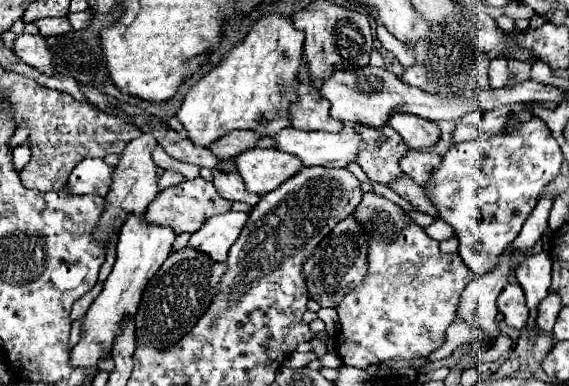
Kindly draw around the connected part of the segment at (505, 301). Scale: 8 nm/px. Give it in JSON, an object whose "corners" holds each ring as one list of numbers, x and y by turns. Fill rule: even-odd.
{"corners":[[508,283,498,297,498,311,512,329,522,329,528,319,528,307,524,301,524,291,518,283]]}

